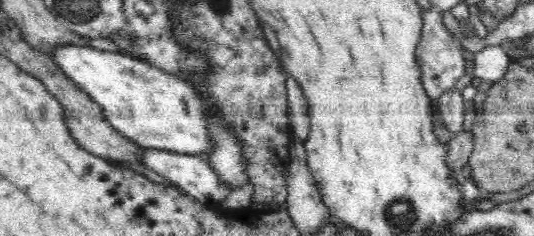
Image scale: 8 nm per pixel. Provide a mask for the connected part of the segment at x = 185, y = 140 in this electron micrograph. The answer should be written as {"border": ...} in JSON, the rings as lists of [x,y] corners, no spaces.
{"border":[[[63,44],[54,49],[52,60],[75,85],[101,105],[103,117],[137,145],[200,158],[211,153],[212,139],[207,133],[203,96],[193,84],[122,51]]]}

